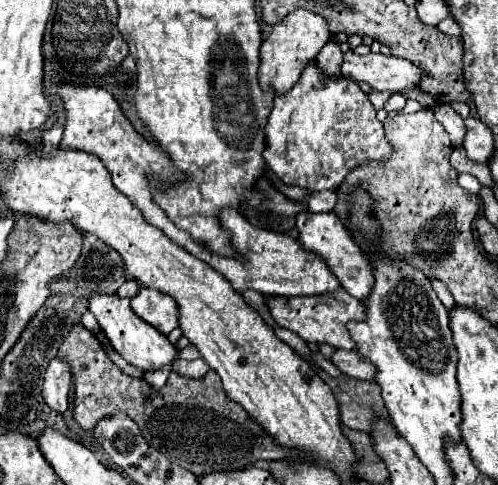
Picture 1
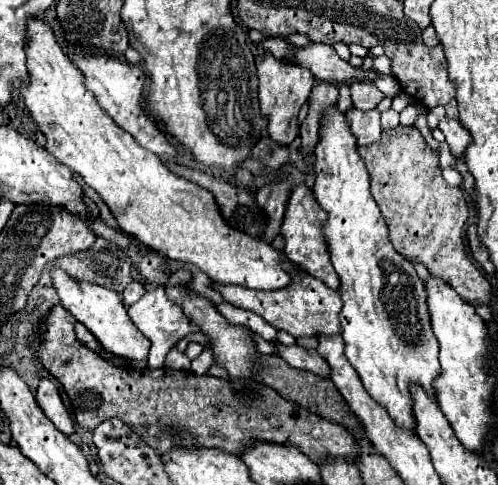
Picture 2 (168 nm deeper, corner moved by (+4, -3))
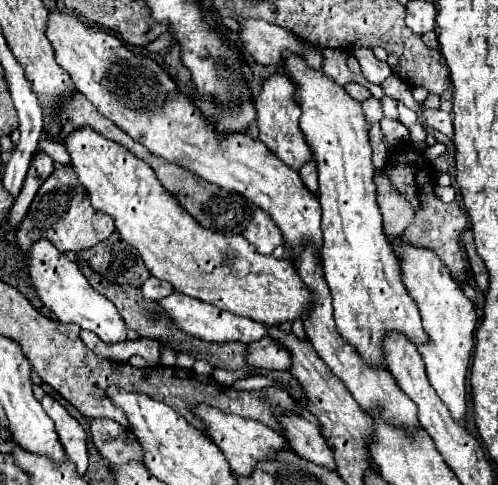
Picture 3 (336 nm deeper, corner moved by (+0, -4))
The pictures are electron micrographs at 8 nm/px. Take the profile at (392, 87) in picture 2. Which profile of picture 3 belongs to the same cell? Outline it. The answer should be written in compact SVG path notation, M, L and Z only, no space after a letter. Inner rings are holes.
M357 48L355 50L355 58L361 64L363 76L371 82L371 84L383 84L383 80L391 74L391 68L387 66L387 62L381 62L375 58L375 54L369 48Z

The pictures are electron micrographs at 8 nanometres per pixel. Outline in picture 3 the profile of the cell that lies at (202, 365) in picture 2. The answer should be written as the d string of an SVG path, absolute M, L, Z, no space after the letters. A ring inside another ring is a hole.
M215 368L211 376L217 380L217 384L221 384L221 386L231 386L231 382L233 382L233 380L243 378L243 376L247 376L247 374L245 374L245 372L227 372L227 370Z

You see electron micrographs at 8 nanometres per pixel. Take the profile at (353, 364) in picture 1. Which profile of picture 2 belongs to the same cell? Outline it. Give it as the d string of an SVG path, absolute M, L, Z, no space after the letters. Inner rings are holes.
M277 339L273 343L275 343L275 355L285 359L291 367L303 369L303 371L311 371L311 373L321 375L321 377L329 377L329 365L325 363L325 359L321 355L317 355L317 351L303 349L299 345L285 347Z

